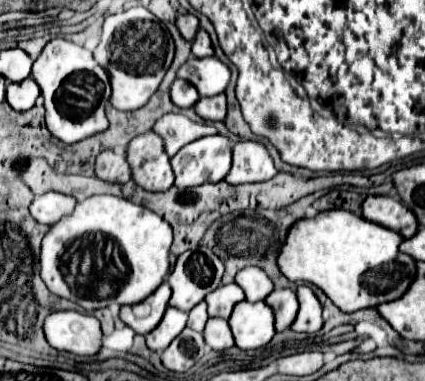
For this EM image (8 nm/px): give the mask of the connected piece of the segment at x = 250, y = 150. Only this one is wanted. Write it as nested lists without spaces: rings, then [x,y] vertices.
[[[237,142],[233,144],[233,164],[225,180],[229,184],[263,182],[277,174],[271,156],[259,142]]]

